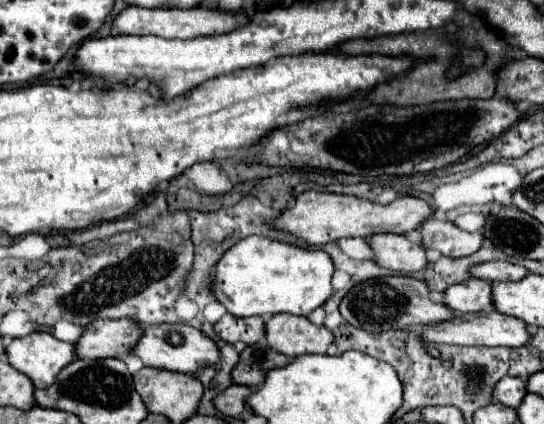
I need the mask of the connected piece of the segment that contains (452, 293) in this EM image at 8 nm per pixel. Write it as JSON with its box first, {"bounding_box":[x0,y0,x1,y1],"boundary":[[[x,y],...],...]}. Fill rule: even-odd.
{"bounding_box":[444,279,492,313],"boundary":[[[468,279],[464,283],[448,287],[444,293],[444,303],[456,313],[478,313],[492,311],[492,283],[484,279]]]}

